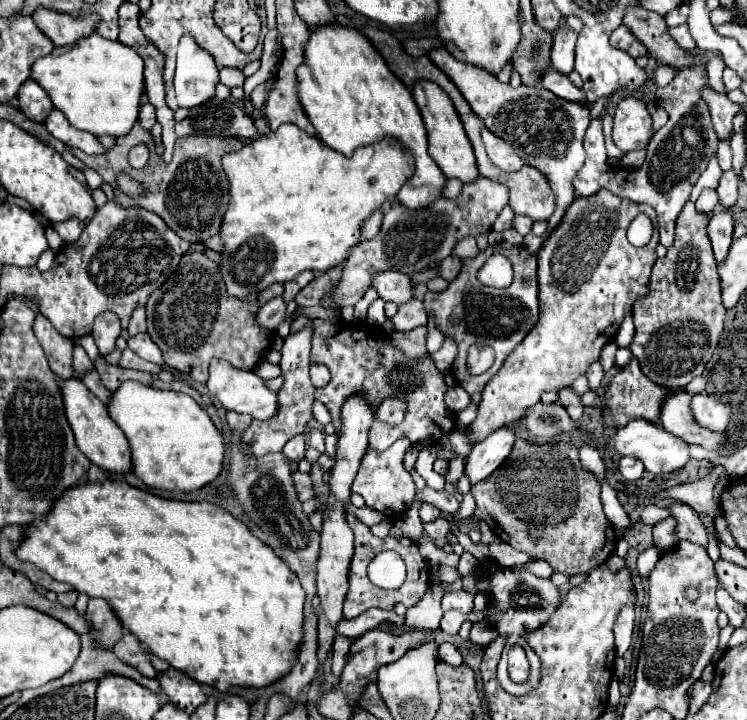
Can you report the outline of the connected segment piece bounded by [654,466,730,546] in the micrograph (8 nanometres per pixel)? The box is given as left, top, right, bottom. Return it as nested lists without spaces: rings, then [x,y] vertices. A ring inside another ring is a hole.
[[[716,466],[712,468],[712,472],[706,476],[706,480],[696,480],[692,484],[678,484],[678,486],[672,486],[668,490],[662,490],[658,494],[654,494],[656,500],[676,500],[676,502],[684,502],[684,504],[690,504],[694,510],[698,510],[700,514],[706,514],[712,522],[712,534],[714,534],[714,540],[716,544],[720,546],[722,540],[714,528],[714,518],[716,518],[716,512],[718,512],[718,504],[714,500],[714,486],[720,482],[720,480],[730,480],[730,474],[722,468],[722,466]]]

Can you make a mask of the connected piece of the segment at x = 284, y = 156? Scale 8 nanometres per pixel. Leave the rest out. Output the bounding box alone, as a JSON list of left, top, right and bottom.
[220,124,414,298]

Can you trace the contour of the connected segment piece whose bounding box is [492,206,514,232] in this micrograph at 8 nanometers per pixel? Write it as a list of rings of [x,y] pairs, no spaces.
[[[504,208],[502,212],[500,212],[500,216],[496,218],[496,222],[494,222],[494,228],[492,230],[498,230],[498,232],[502,232],[502,230],[506,230],[506,228],[512,228],[512,218],[514,218],[514,212],[512,212],[512,208]]]

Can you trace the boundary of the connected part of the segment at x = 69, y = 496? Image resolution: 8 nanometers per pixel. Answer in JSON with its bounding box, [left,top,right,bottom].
[18,480,306,692]

